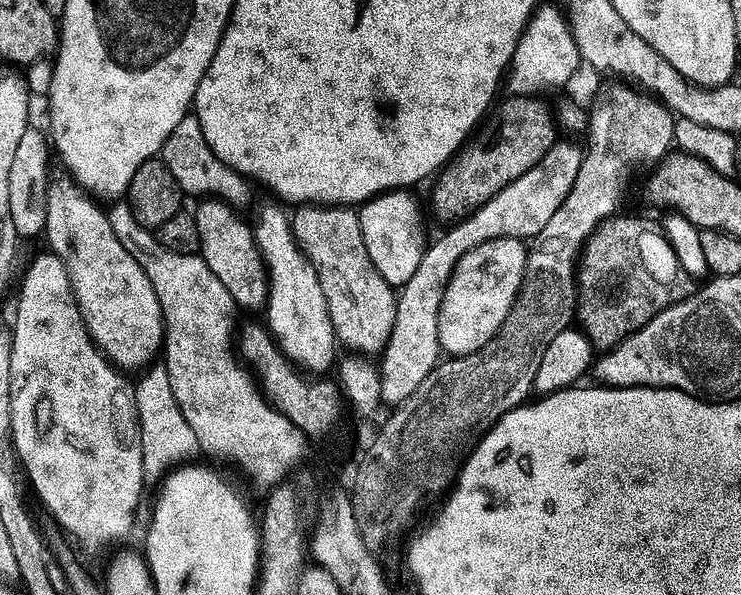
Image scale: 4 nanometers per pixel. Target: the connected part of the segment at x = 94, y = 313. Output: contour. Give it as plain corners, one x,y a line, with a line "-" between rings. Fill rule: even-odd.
53,179
48,186
46,241
68,267
88,333
117,368
133,374
139,368
147,369
165,347
163,310
146,272
111,229
109,213
96,204
75,180

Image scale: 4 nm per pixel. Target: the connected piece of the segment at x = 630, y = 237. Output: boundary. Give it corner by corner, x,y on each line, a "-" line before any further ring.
613,218
605,221
595,233
588,239
587,244
583,248
582,259
579,261
578,279
579,287
582,291
579,293
579,309
578,309
578,324
581,324
583,335
588,337
588,341
592,343
593,349
599,350
601,353
610,352
613,348
617,348
619,344
641,328
652,321
660,312
664,312
667,308
672,307
675,302
679,302
693,291
694,281
691,276
687,276
682,270
682,266
678,262
678,258
674,254
674,250
670,246
667,236
659,227
656,228
648,220
620,220
621,218

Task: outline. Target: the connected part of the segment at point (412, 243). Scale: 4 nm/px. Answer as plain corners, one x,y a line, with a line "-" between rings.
408,190
386,192
359,209
370,262
374,262
388,285
397,290
403,290
417,273
426,251
424,232
420,229
420,204
412,195

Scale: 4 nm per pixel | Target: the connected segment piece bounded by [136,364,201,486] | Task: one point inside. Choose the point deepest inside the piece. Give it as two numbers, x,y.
168,441

